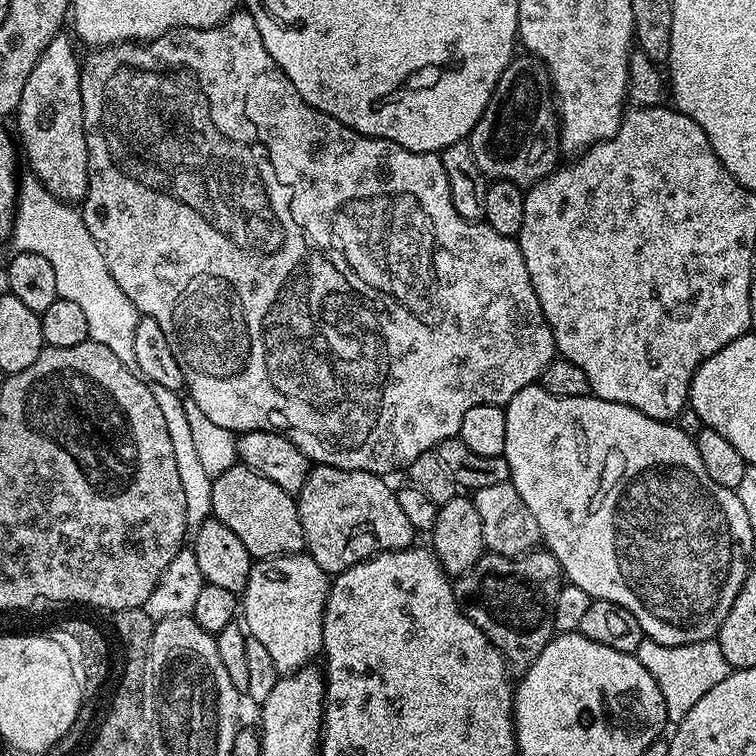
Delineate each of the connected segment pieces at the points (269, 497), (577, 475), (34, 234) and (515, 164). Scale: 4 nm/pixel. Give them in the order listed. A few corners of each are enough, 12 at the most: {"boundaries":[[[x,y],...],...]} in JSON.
{"boundaries":[[[239,462],[211,515],[253,558],[305,551],[293,493]],[[539,383],[510,482],[567,583],[713,639],[754,534],[675,423]],[[35,176],[18,184],[11,247],[54,266],[88,339],[138,369],[141,315],[83,215]],[[539,60],[508,63],[468,135],[489,181],[556,171],[560,122]]]}

